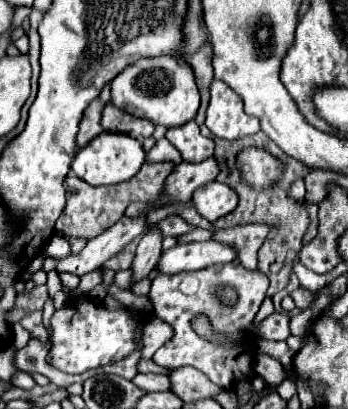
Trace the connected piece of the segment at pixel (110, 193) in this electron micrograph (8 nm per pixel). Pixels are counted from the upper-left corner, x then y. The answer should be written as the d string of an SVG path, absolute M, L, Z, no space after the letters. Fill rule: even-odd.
M144 162L142 170L128 182L122 182L118 186L90 186L84 180L78 180L78 176L68 176L64 180L66 188L66 208L62 216L56 222L56 228L68 236L82 236L82 238L94 238L102 234L110 224L116 224L116 220L122 218L126 206L130 202L136 202L142 198L142 202L152 202L158 198L166 176L172 172L174 164L170 162Z

